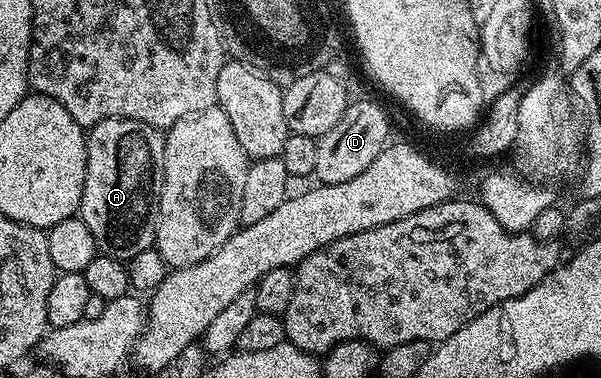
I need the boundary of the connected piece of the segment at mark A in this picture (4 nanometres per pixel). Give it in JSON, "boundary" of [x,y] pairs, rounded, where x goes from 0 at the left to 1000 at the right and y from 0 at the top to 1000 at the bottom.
{"boundary":[[[190,310],[150,333],[145,352],[145,460],[138,487],[138,524],[131,563],[155,611],[160,661],[173,680],[191,680],[206,696],[233,664],[258,646],[258,558],[261,503],[271,489],[273,354],[233,320]]]}

